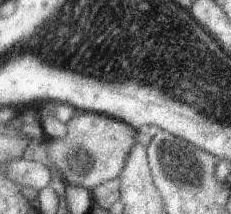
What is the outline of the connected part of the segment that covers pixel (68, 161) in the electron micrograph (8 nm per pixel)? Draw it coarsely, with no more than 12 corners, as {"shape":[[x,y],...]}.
{"shape":[[78,111],[68,135],[45,134],[66,184],[92,191],[118,178],[138,130]]}

